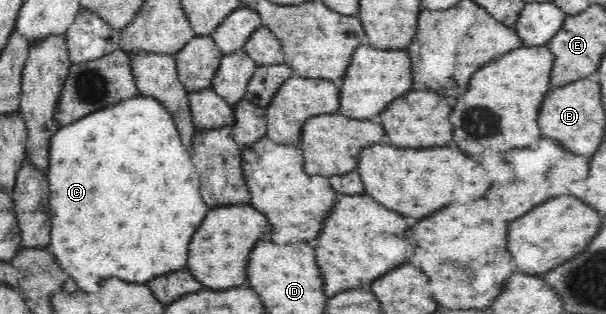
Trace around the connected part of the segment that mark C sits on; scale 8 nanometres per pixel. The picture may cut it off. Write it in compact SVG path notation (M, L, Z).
M135 95L117 104L109 105L107 108L101 108L97 112L91 112L91 115L83 116L83 118L79 118L72 124L59 127L59 130L50 138L49 166L46 178L48 179L50 194L49 212L51 223L50 243L47 249L55 255L63 271L79 284L81 290L97 292L101 278L107 278L107 276L117 276L117 278L127 280L127 282L145 284L149 278L165 275L165 272L187 269L189 240L193 236L193 232L203 222L209 208L201 200L200 179L190 151L182 143L172 115L157 99L145 95Z

